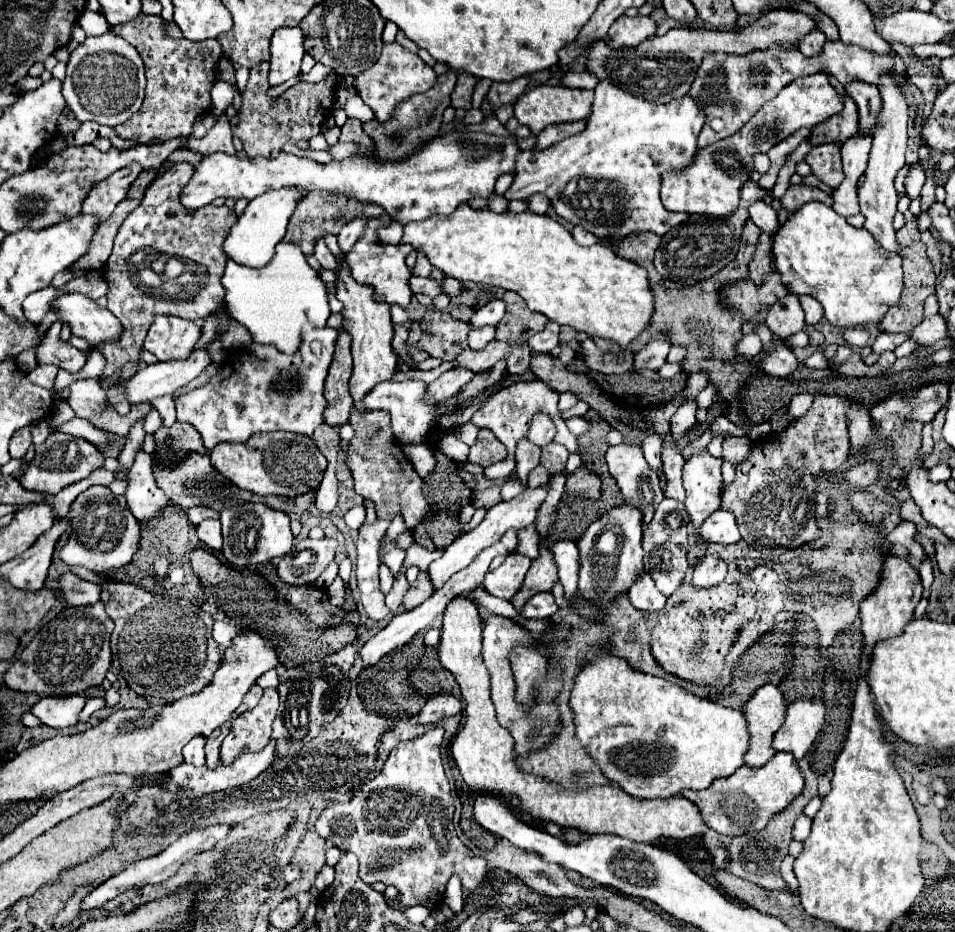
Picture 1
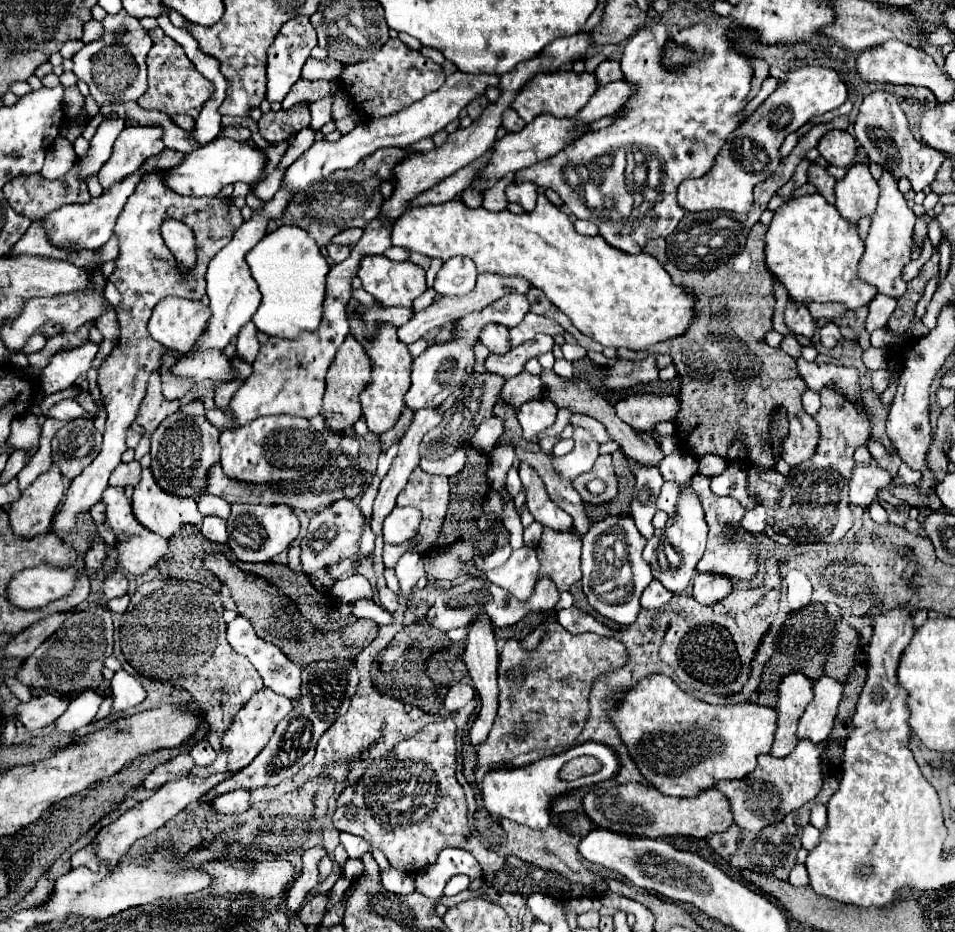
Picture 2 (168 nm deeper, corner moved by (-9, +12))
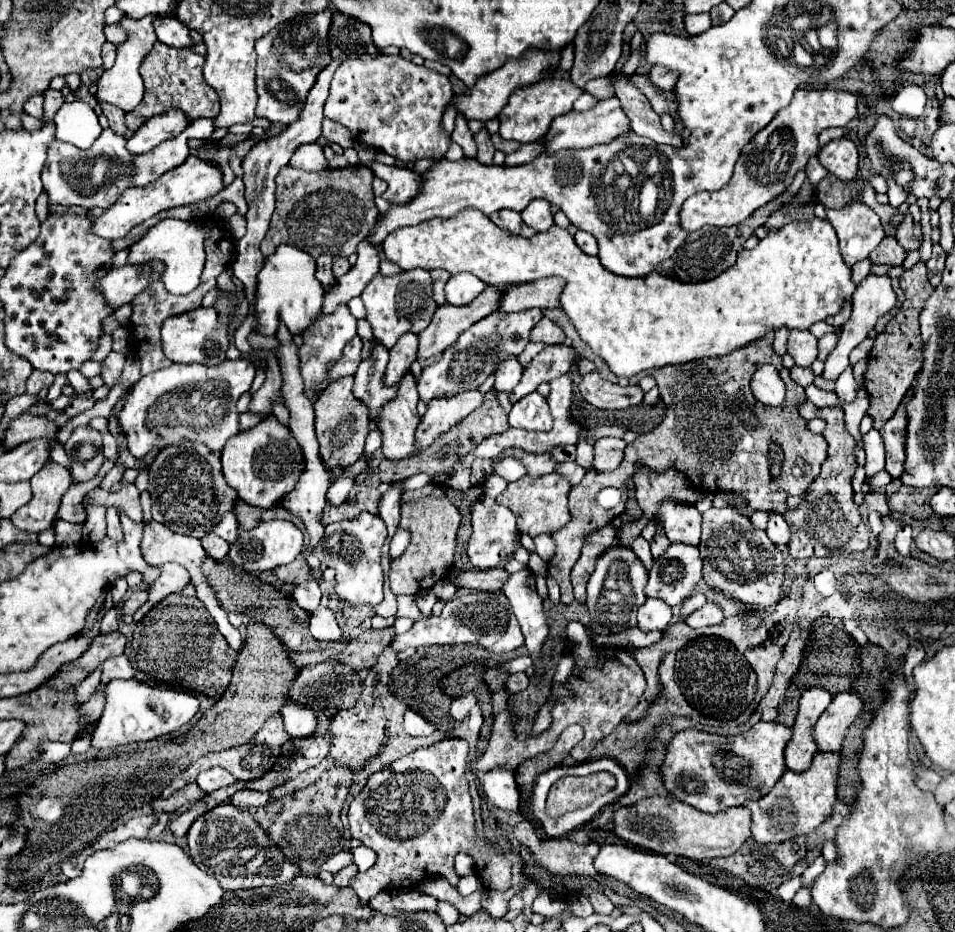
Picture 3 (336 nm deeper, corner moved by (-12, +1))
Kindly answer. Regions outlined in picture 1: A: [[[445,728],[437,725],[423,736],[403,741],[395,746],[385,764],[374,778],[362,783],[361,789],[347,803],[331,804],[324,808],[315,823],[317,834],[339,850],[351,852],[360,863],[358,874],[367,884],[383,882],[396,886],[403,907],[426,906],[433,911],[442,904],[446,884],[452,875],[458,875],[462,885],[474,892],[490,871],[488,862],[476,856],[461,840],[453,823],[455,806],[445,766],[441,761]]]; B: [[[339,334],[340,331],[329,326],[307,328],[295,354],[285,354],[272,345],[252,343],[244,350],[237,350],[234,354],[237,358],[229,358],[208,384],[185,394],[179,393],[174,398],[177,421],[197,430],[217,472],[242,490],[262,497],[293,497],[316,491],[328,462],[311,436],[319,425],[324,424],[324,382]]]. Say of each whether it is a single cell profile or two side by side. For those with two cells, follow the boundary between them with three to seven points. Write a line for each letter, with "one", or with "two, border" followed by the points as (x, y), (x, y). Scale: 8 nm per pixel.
A: one
B: two, border (310, 437), (303, 433), (286, 430), (257, 431), (245, 441), (217, 443), (208, 451)

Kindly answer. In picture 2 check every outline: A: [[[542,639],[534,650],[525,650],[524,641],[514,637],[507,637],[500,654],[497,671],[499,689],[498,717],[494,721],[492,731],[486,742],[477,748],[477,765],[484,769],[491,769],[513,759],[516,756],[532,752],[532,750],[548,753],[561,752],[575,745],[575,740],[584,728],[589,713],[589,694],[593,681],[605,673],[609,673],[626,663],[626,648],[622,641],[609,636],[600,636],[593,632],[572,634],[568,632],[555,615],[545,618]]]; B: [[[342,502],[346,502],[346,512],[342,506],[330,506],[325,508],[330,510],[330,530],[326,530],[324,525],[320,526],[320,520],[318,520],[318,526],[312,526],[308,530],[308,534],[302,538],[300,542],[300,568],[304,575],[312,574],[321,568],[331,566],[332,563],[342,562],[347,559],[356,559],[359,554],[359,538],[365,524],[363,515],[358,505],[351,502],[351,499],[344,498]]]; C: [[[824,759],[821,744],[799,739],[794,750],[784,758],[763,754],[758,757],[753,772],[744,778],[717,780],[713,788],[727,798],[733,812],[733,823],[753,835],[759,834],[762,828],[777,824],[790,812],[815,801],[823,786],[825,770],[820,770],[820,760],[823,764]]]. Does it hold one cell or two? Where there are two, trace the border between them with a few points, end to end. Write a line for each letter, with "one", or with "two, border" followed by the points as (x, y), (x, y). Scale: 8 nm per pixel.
A: one
B: one
C: one

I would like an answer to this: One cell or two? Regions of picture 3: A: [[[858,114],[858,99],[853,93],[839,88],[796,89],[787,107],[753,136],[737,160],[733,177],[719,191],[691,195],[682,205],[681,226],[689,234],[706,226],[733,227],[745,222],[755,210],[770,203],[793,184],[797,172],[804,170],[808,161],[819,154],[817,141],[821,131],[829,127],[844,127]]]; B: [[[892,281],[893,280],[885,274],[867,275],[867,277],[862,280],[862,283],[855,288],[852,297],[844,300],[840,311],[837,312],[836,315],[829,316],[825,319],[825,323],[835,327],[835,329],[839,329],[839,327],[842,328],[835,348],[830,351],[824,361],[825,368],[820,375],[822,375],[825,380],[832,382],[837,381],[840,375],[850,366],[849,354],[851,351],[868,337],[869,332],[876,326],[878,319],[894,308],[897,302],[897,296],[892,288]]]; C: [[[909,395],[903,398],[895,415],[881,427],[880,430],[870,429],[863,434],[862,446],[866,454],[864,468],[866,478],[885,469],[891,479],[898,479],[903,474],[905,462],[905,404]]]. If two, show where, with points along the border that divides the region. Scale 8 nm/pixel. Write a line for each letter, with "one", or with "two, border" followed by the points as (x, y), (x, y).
A: one
B: two, border (849, 299), (851, 310), (842, 328)
C: two, border (879, 430), (885, 454), (884, 468)

